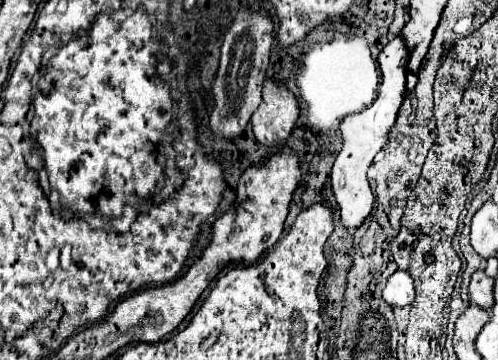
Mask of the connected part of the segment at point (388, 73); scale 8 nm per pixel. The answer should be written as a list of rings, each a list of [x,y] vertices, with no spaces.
[[[396,36],[392,42],[386,44],[386,48],[380,52],[378,56],[378,64],[382,70],[382,80],[378,86],[378,96],[372,102],[372,106],[368,106],[368,110],[362,110],[358,114],[350,114],[348,118],[344,118],[344,122],[340,124],[340,132],[342,132],[342,148],[334,160],[332,166],[332,192],[334,198],[340,206],[340,216],[342,216],[342,224],[346,226],[346,230],[352,234],[366,216],[370,216],[372,208],[374,208],[374,194],[370,190],[368,184],[368,176],[366,170],[372,164],[374,156],[384,148],[384,144],[388,142],[388,132],[394,126],[398,108],[406,96],[404,90],[404,82],[406,82],[406,64],[408,64],[408,48],[402,40],[402,36]]]

